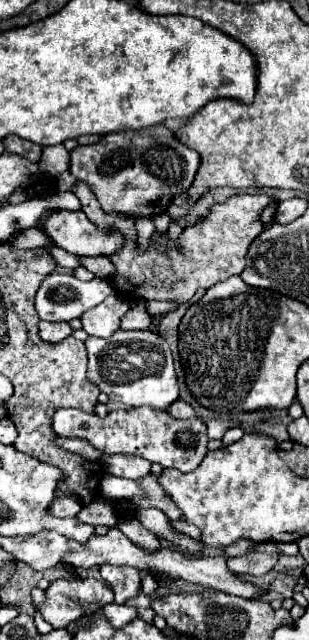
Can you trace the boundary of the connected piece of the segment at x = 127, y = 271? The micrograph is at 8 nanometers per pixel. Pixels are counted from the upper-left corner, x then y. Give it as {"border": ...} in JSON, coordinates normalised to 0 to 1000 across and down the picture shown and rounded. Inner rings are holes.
{"border":[[[249,284],[236,291],[236,300],[262,313],[262,328],[282,334],[282,341],[333,363],[392,363],[405,372],[405,381],[392,394],[372,394],[346,400],[366,416],[372,428],[359,431],[359,441],[379,450],[379,459],[398,463],[398,469],[528,469],[528,472],[566,472],[573,478],[618,469],[618,463],[644,450],[683,450],[702,441],[735,438],[741,431],[773,431],[793,419],[793,397],[819,372],[851,359],[845,331],[871,319],[896,319],[890,309],[864,303],[754,303],[728,316],[696,316],[676,331],[657,341],[638,341],[638,347],[586,363],[573,375],[560,375],[547,366],[508,366],[482,372],[476,388],[450,391],[450,369],[430,344],[411,344],[411,338],[346,338],[294,303],[294,294],[282,288]],[[515,381],[540,381],[540,394],[515,391]]]}

